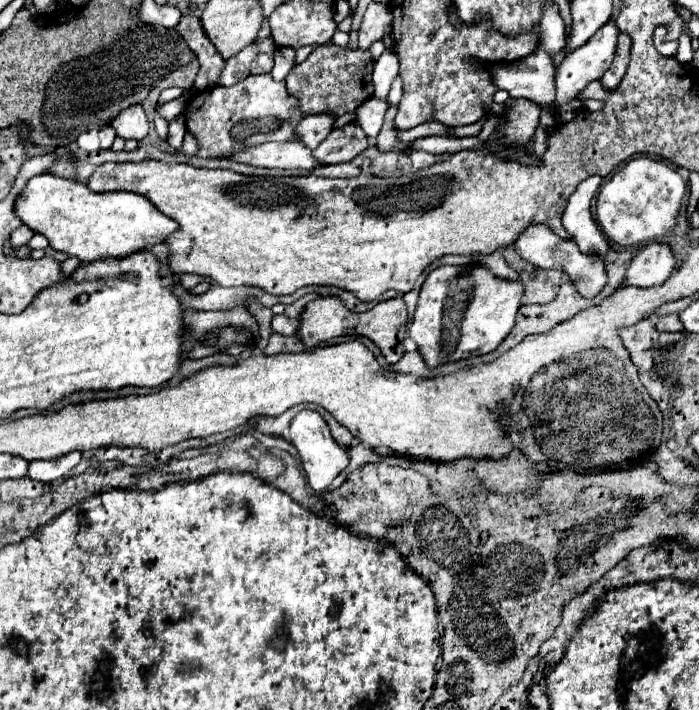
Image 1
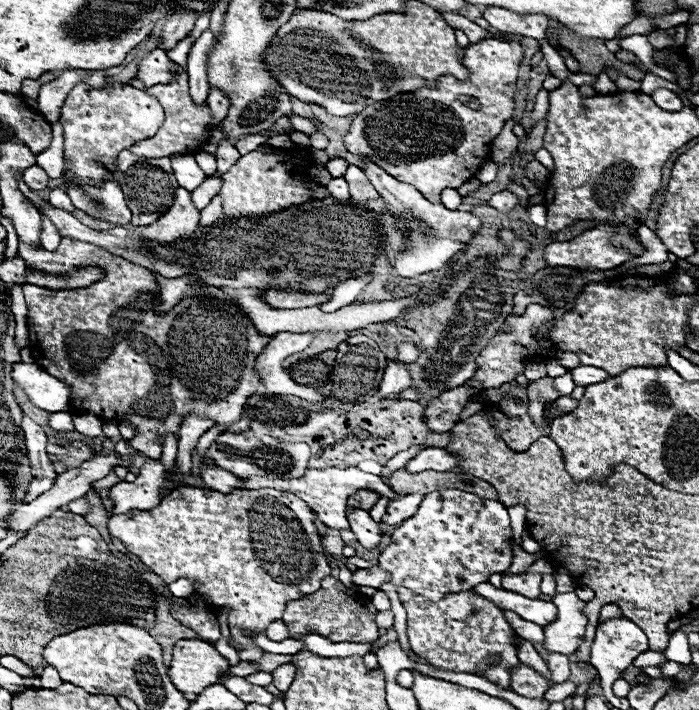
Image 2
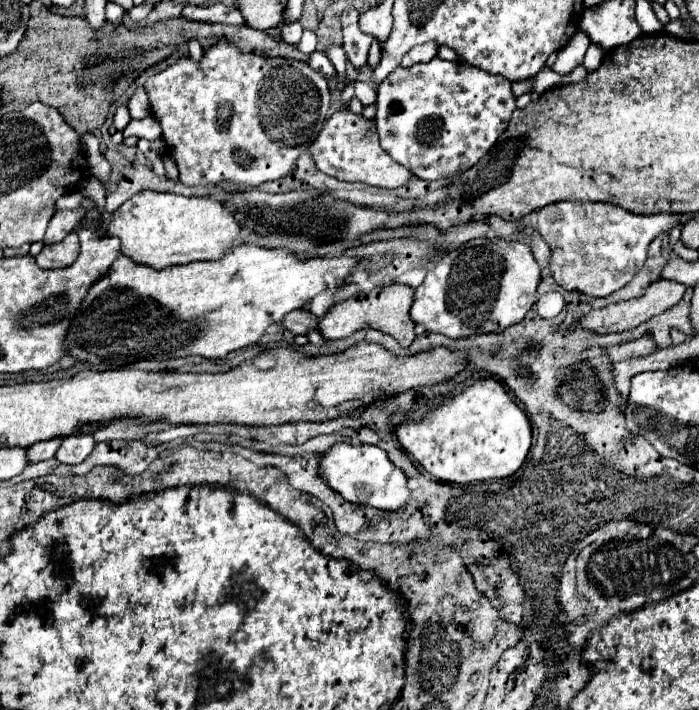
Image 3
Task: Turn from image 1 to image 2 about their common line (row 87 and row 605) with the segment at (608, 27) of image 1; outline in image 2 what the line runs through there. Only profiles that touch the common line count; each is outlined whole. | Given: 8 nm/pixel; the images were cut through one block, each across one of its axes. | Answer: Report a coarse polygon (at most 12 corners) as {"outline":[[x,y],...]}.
{"outline":[[576,592],[556,594],[544,628],[548,652],[574,654],[588,624]]}

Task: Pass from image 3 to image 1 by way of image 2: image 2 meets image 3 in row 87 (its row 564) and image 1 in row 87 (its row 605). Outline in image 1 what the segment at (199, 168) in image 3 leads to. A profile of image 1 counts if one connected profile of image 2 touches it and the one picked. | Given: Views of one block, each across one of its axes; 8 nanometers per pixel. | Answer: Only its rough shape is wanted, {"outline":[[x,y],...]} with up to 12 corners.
{"outline":[[250,74],[194,92],[200,156],[232,158],[296,136],[286,82]]}

